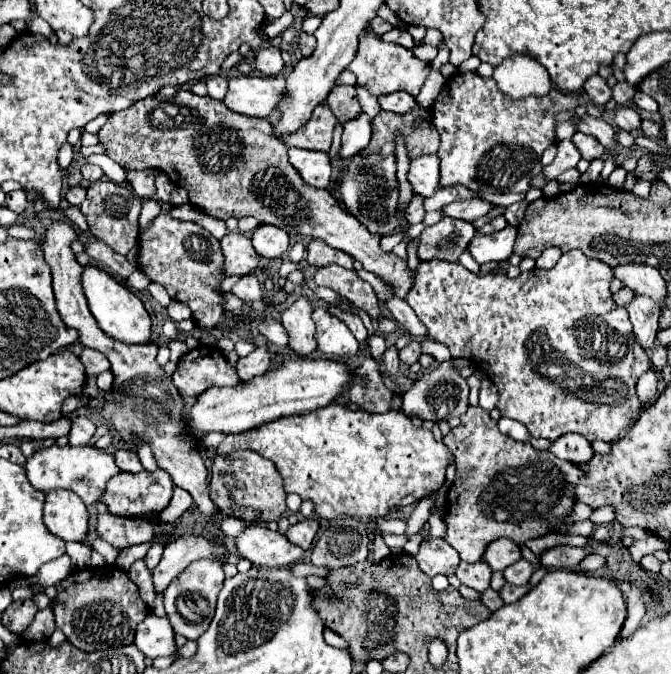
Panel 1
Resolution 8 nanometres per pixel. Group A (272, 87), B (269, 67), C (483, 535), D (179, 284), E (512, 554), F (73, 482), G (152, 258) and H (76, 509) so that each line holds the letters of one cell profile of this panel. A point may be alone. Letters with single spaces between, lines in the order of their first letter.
A
B
C
D G
E
F
H

